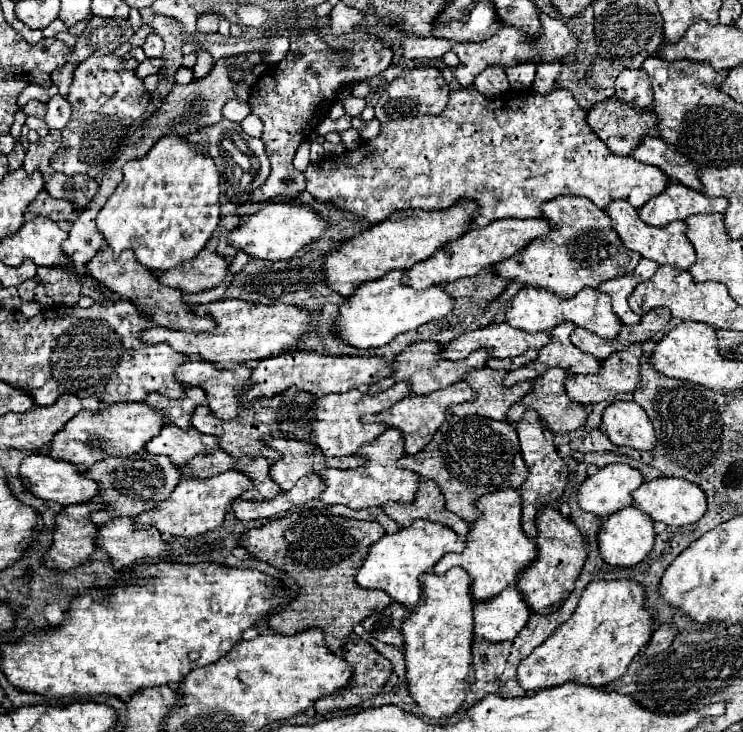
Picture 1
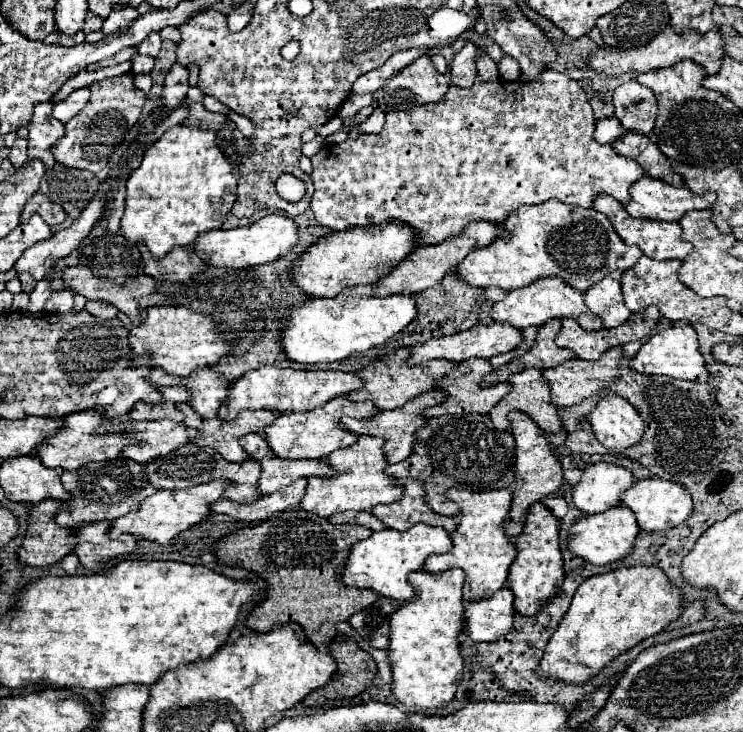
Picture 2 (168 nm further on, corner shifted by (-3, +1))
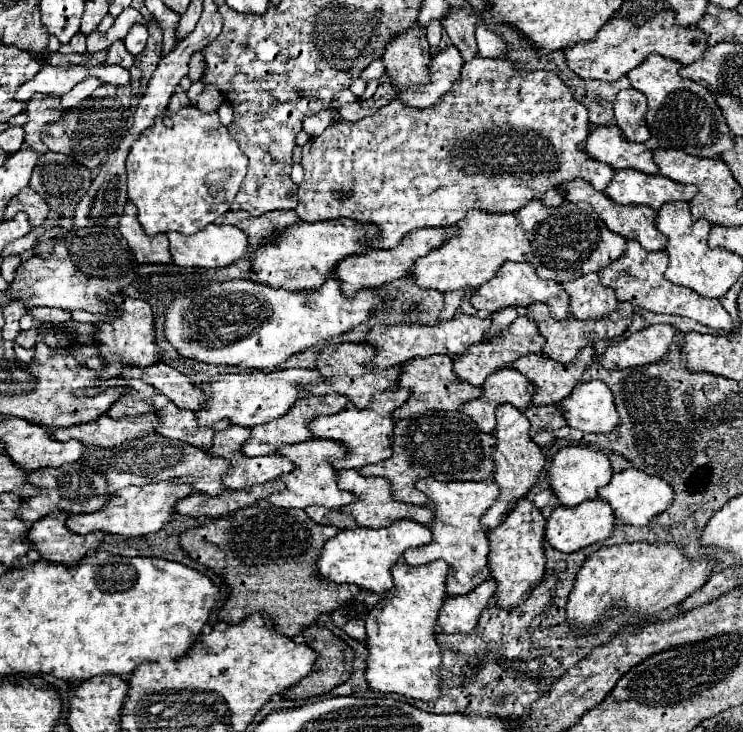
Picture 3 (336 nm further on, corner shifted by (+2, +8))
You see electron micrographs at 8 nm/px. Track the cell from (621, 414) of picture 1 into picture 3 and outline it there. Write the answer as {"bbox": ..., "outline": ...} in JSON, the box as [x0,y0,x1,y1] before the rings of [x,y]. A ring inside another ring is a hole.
{"bbox":[558,380,618,434],"outline":[[[600,380],[582,382],[558,402],[566,422],[582,432],[606,434],[618,426],[618,412],[614,408],[610,388]]]}

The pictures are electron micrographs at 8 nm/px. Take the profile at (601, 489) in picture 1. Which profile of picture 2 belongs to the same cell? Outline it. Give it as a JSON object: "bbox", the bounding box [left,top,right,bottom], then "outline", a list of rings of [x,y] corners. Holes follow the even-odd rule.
{"bbox":[573,463,635,515],"outline":[[[595,463],[595,465],[589,465],[589,467],[583,469],[581,481],[573,487],[573,503],[585,515],[603,513],[603,511],[607,511],[611,507],[621,507],[621,495],[633,483],[635,483],[635,477],[625,467],[619,467],[619,465],[613,465],[613,463]]]}

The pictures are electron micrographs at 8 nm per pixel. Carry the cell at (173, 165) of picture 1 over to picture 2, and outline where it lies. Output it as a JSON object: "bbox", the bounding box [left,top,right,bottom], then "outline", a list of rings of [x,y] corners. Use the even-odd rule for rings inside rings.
{"bbox":[121,125,237,259],"outline":[[[177,125],[143,153],[141,167],[129,175],[121,233],[129,243],[145,245],[153,259],[163,259],[173,247],[191,247],[201,233],[219,229],[235,195],[237,177],[217,147],[215,133]]]}

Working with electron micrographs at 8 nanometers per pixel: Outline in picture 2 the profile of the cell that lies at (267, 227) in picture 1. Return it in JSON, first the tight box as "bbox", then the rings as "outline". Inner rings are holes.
{"bbox":[193,213,299,269],"outline":[[[271,213],[271,215],[265,215],[257,223],[247,225],[247,227],[215,229],[211,233],[205,233],[197,239],[193,249],[197,251],[197,255],[201,255],[213,267],[239,269],[239,267],[271,263],[271,261],[287,255],[287,251],[291,251],[291,247],[295,247],[295,243],[299,243],[299,229],[297,229],[295,221],[289,217]]]}

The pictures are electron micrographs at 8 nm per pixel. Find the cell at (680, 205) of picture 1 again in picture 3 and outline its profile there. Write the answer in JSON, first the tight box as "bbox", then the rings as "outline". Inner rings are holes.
{"bbox":[604,170,698,210],"outline":[[[616,170],[604,194],[618,204],[646,204],[658,210],[664,202],[690,202],[698,188],[680,184],[660,174],[642,174],[638,170]]]}

